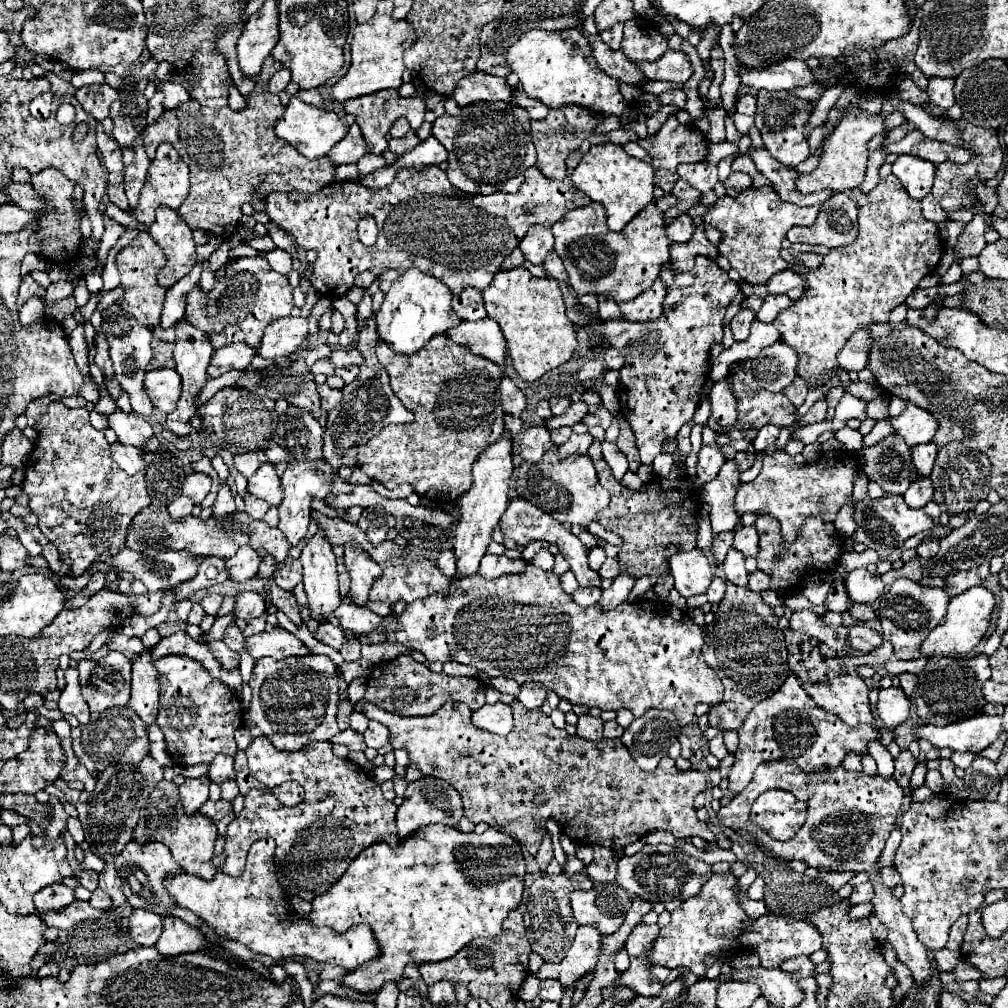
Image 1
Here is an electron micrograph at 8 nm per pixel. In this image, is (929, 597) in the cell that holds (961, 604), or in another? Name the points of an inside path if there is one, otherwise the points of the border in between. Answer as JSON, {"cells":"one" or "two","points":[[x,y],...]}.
{"cells":"two","points":[[921,654],[921,644],[940,624],[940,621],[943,621],[951,598]]}

